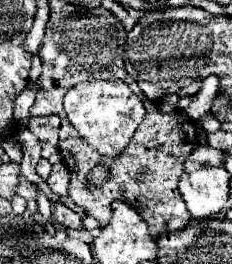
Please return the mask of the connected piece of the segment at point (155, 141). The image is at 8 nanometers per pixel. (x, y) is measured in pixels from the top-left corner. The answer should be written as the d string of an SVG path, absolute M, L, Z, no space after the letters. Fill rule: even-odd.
M146 99L144 105L146 105L144 121L136 129L124 153L120 153L114 159L106 159L106 157L96 159L96 149L82 143L78 137L60 139L58 147L64 157L64 163L68 165L68 169L72 169L72 185L68 195L74 199L78 207L82 207L94 219L98 219L100 225L106 225L110 217L112 201L128 201L144 217L152 237L158 239L160 231L176 231L190 223L188 209L178 193L178 181L184 169L184 161L188 159L188 153L196 147L198 131L188 121L188 135L186 135L186 125L178 121L178 113L162 115L158 113L158 103ZM96 163L104 163L110 167L110 179L100 187L88 187L86 175L92 171Z

